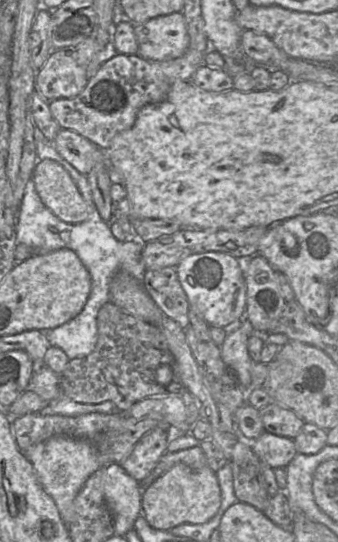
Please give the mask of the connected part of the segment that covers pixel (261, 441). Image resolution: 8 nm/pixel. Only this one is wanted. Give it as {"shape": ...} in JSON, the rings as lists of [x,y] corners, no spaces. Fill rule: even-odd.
{"shape":[[[267,431],[263,433],[254,441],[247,441],[251,443],[252,450],[258,456],[260,461],[273,469],[278,467],[286,468],[289,462],[297,454],[297,450],[294,444],[294,439],[278,436]]]}

